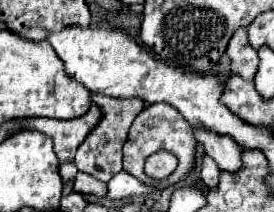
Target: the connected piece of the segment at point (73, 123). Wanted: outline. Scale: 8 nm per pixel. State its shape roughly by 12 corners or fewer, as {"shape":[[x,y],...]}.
{"shape":[[93,105],[79,119],[17,119],[23,129],[53,139],[59,161],[73,161],[75,149],[97,125]]}

